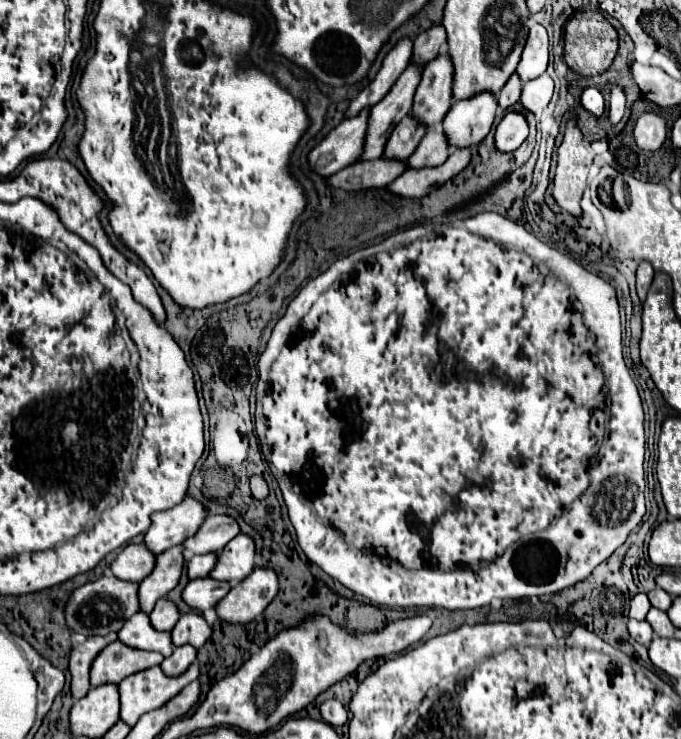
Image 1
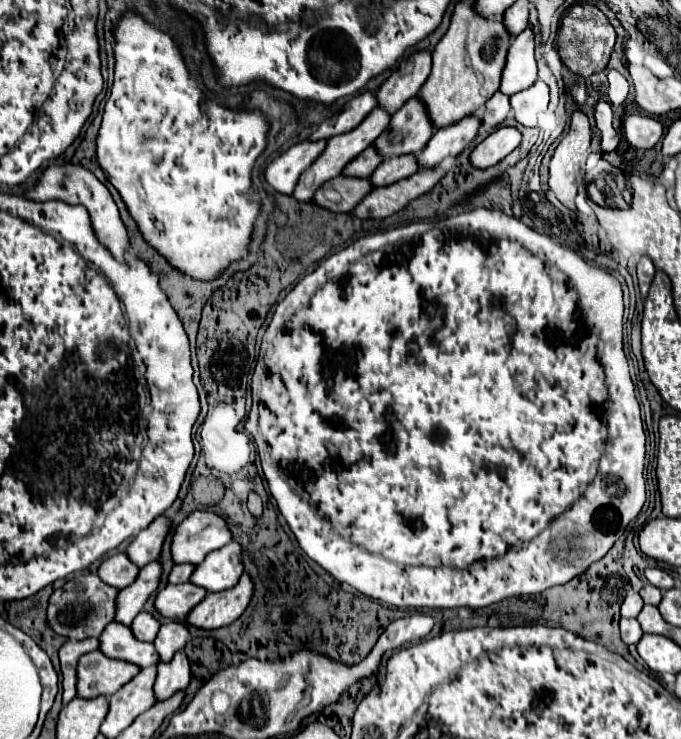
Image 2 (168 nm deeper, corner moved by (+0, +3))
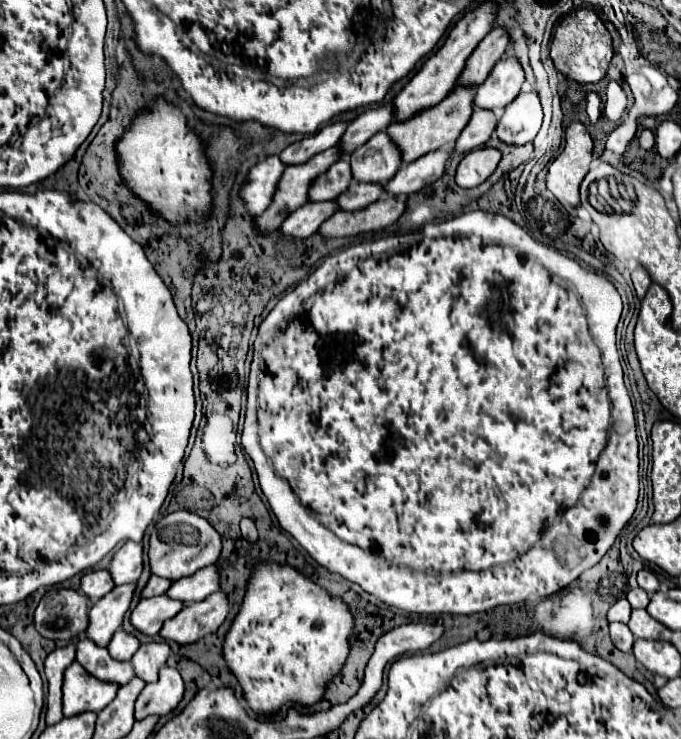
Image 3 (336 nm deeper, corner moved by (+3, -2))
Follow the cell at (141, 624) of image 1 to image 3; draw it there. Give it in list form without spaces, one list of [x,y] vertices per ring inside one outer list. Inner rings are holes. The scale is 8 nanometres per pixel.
[[[80,639],[78,641],[78,663],[86,667],[94,677],[102,681],[112,681],[112,683],[128,683],[134,677],[134,667],[130,661],[118,661],[112,659],[106,647],[100,647],[92,643],[92,639]]]

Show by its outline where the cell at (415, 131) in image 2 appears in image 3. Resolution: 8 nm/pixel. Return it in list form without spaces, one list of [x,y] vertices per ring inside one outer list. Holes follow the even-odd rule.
[[[378,131],[350,155],[350,167],[356,181],[382,181],[394,177],[402,165],[402,151],[386,131]]]

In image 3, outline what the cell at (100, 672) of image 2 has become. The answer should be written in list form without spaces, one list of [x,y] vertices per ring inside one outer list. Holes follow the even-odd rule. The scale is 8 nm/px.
[[[74,661],[64,675],[64,715],[70,717],[84,711],[98,713],[116,697],[118,689],[118,683],[100,681]]]

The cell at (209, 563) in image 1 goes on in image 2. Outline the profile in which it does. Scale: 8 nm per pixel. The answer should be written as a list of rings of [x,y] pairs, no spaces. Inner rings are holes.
[[[175,564],[173,570],[169,572],[167,582],[169,584],[181,584],[181,582],[187,582],[191,574],[193,574],[193,566],[191,564]]]

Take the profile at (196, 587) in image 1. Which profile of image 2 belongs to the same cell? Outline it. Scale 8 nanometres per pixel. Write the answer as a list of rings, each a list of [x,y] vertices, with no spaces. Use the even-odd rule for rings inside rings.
[[[167,584],[163,590],[157,592],[153,606],[155,612],[163,618],[171,620],[185,620],[185,616],[205,598],[207,590],[195,586],[195,584]]]

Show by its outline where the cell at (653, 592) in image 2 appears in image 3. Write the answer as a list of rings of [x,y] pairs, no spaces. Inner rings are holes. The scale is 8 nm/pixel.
[[[638,587],[638,589],[632,589],[628,593],[628,601],[630,601],[632,609],[646,609],[648,603],[650,603],[650,595],[644,589]]]

